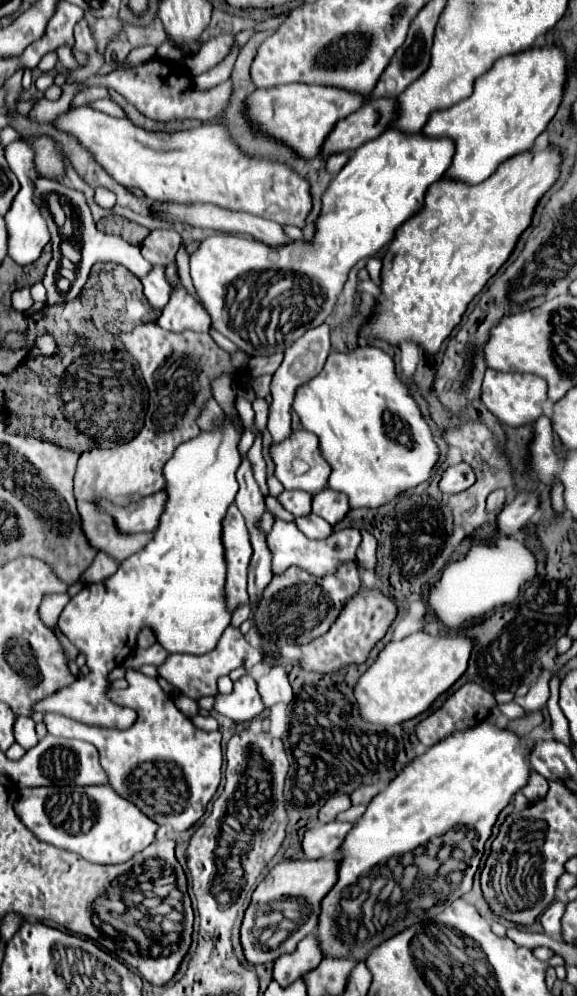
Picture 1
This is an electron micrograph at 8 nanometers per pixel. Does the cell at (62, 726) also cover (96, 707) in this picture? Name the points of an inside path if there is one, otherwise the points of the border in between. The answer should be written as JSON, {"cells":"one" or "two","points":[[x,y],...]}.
{"cells":"two","points":[[45,714],[54,712],[80,720],[88,725],[121,730],[128,729],[131,726]]}

